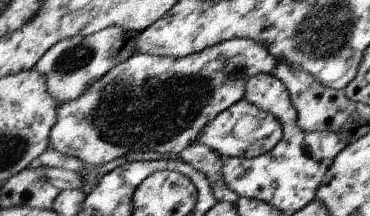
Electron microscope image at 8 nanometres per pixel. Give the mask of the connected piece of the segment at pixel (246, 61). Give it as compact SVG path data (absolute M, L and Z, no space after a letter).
M233 38L219 42L202 52L186 58L160 57L136 53L126 62L114 66L102 80L98 80L82 98L60 105L58 124L54 126L52 144L56 151L82 158L88 164L108 164L131 151L154 151L160 154L180 154L198 140L198 134L224 110L236 105L246 96L246 85L255 74L270 74L277 68L274 56L265 46Z

